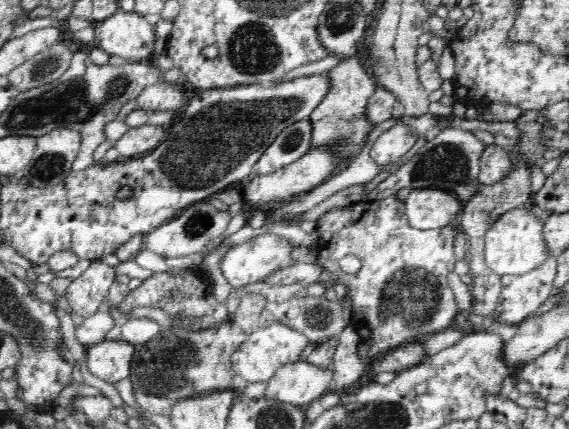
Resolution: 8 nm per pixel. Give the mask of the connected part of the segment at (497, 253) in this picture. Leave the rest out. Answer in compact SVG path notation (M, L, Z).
M517 207L497 218L493 226L485 232L484 259L486 265L497 276L519 275L541 266L550 257L543 236L544 223L525 207Z

